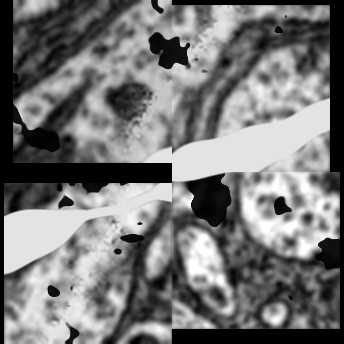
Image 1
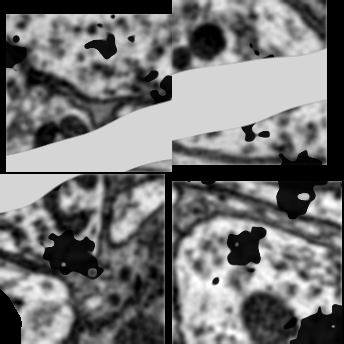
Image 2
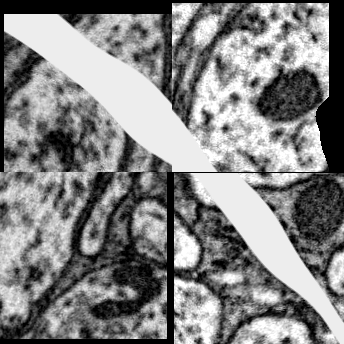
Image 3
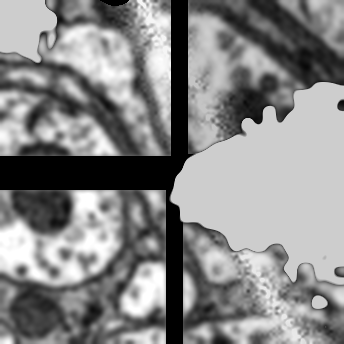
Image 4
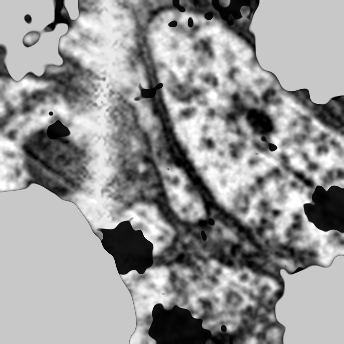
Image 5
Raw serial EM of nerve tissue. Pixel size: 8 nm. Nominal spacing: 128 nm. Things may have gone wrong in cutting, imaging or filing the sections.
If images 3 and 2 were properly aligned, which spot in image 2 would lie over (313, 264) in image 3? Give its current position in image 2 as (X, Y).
(91, 328)

